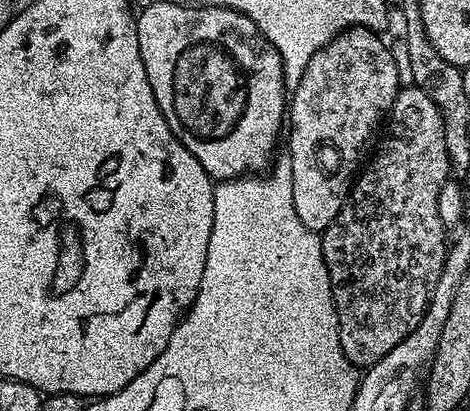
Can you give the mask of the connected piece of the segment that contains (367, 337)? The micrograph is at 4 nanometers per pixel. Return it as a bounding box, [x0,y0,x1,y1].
[321,86,452,370]

